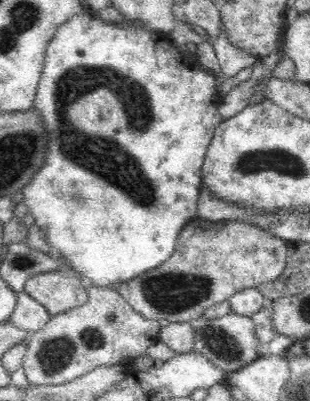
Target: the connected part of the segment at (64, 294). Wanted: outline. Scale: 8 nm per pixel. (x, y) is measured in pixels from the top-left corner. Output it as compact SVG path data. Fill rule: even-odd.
M68 267L32 276L26 281L25 291L43 304L51 317L86 304L89 296L82 280Z

